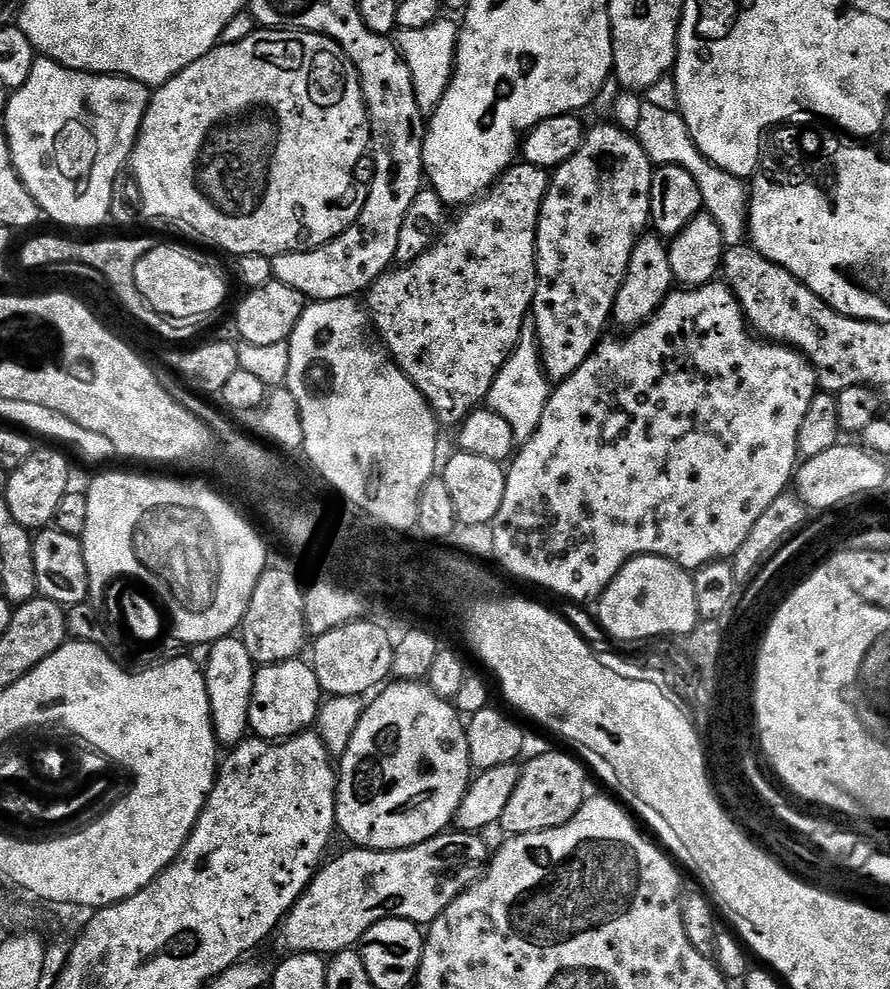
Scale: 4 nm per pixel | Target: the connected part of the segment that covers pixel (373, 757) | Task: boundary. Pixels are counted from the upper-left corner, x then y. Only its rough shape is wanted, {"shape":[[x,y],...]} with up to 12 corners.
{"shape":[[427,683],[367,701],[336,826],[397,852],[455,821],[465,721]]}

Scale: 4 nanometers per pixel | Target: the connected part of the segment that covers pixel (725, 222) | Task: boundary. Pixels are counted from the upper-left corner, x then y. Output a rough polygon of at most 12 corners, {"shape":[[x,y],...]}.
{"shape":[[645,102],[634,135],[655,167],[681,166],[727,247],[745,241],[741,177],[701,154],[679,111]]}

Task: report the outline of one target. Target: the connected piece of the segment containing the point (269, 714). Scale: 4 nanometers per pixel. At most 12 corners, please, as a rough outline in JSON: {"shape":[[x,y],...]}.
{"shape":[[307,659],[263,665],[249,729],[269,742],[299,736],[320,715]]}

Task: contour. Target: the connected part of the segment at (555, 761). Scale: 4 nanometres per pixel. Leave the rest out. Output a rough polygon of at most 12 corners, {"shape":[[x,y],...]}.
{"shape":[[544,752],[521,767],[499,831],[562,826],[584,805],[574,757]]}

